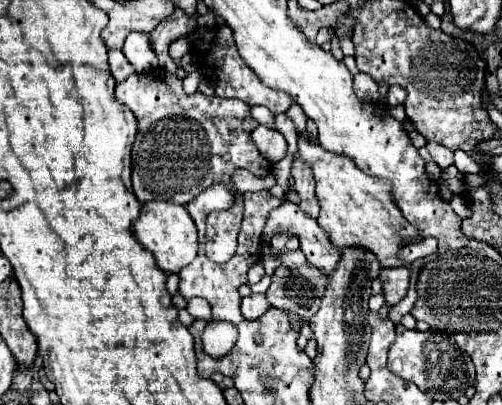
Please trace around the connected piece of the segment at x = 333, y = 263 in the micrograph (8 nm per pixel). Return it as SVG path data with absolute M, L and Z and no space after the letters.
M285 201L281 207L271 211L263 231L263 241L269 241L275 229L287 229L295 233L301 239L301 251L309 263L323 273L329 273L333 267L337 267L337 255L341 255L341 251L333 247L329 233L319 229L317 221L311 215L305 215L305 211L301 211L295 203Z

